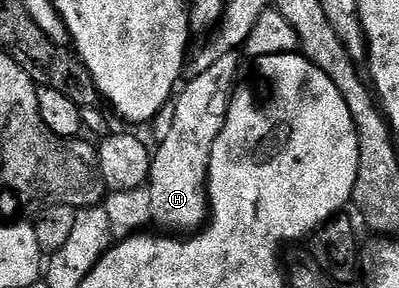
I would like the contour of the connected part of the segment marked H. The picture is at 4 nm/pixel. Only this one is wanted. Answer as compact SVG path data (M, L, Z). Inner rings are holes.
M237 51L227 52L210 66L209 70L197 73L175 99L176 113L171 128L163 133L163 140L155 149L152 158L152 169L148 175L146 185L152 203L152 218L158 225L165 224L165 229L175 230L180 234L188 234L193 230L204 227L209 215L208 206L208 167L210 166L210 154L212 153L214 142L221 136L222 128L228 117L228 110L231 104L231 96L240 77L240 58Z

